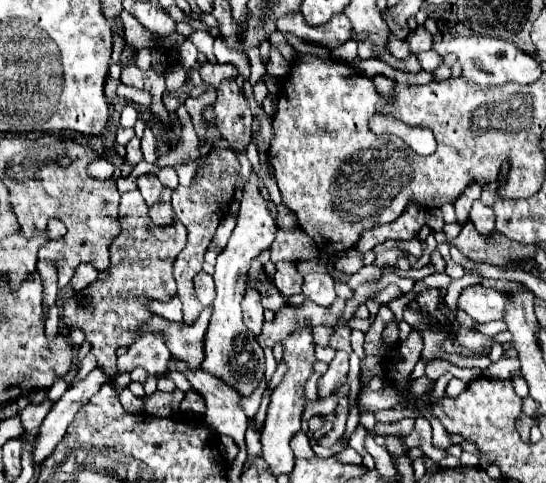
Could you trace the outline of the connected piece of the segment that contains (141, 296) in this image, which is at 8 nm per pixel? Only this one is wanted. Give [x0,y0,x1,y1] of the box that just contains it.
[64,191,186,375]

